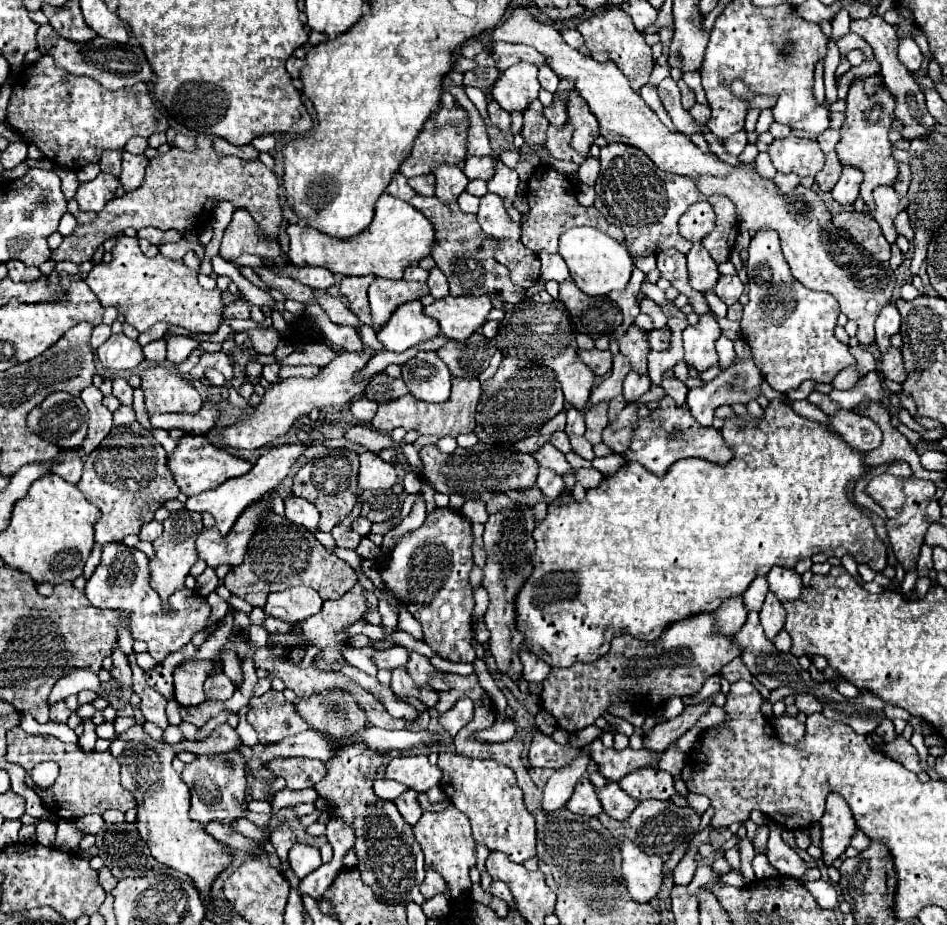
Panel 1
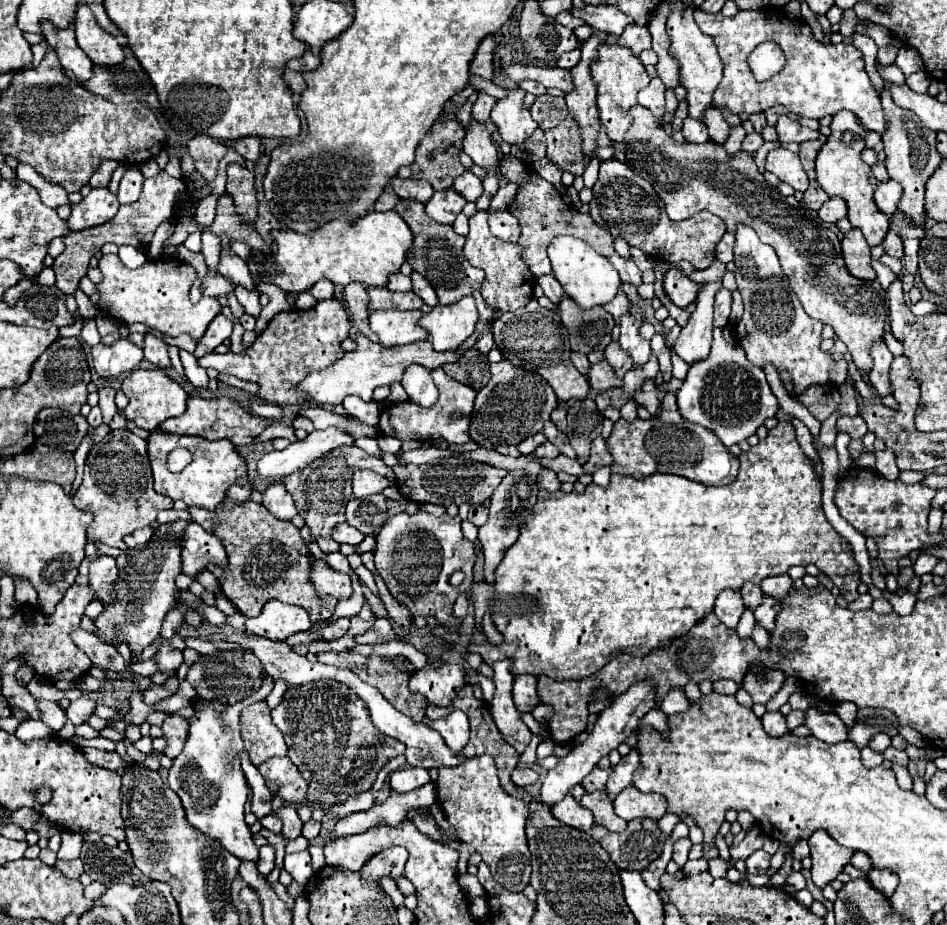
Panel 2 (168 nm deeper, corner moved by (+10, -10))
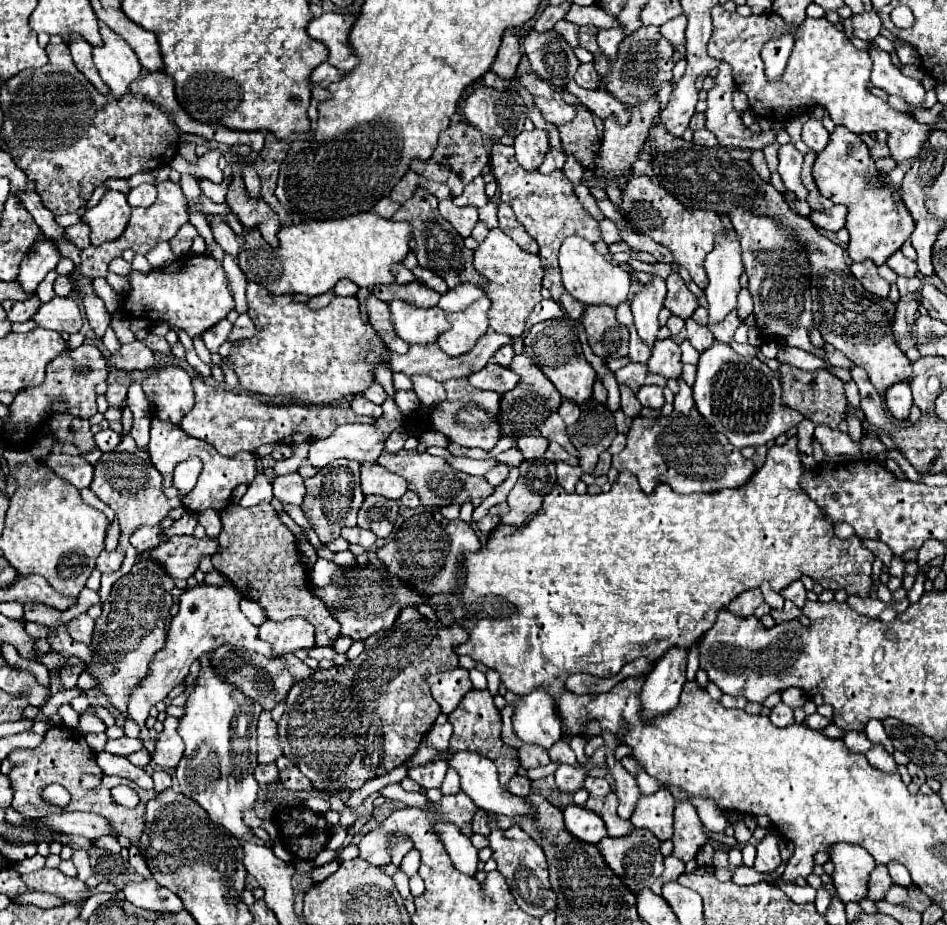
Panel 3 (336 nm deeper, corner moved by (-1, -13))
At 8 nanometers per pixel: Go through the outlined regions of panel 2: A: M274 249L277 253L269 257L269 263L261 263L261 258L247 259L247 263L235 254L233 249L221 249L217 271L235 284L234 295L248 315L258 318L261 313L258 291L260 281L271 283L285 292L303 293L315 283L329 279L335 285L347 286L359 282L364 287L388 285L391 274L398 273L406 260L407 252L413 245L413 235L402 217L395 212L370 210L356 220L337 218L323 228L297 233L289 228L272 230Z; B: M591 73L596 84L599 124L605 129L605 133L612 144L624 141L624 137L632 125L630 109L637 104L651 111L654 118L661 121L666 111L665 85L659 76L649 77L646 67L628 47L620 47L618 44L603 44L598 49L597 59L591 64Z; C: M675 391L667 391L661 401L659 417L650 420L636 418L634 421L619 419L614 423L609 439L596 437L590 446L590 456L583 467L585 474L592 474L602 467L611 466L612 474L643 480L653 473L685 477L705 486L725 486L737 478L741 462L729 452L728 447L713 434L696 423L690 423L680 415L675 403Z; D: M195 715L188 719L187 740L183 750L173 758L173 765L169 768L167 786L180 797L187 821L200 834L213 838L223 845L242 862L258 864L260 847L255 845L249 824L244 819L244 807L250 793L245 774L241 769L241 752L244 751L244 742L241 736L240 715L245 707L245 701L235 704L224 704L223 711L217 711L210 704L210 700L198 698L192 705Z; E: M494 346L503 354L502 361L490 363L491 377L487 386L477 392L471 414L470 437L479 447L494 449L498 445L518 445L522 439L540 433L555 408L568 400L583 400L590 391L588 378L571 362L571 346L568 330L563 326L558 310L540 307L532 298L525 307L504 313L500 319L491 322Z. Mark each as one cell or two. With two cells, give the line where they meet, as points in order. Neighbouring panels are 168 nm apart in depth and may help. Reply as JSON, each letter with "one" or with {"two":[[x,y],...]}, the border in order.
{"A":{"two":[[246,263],[252,285],[250,287],[243,285],[235,286]]},"B":{"two":[[651,78],[637,94],[638,103]]},"C":{"two":[[606,440],[606,450],[612,457],[612,463],[609,465]]},"D":"one","E":{"two":[[505,359],[510,360],[521,368],[533,370],[537,373],[550,386],[561,404]]}}

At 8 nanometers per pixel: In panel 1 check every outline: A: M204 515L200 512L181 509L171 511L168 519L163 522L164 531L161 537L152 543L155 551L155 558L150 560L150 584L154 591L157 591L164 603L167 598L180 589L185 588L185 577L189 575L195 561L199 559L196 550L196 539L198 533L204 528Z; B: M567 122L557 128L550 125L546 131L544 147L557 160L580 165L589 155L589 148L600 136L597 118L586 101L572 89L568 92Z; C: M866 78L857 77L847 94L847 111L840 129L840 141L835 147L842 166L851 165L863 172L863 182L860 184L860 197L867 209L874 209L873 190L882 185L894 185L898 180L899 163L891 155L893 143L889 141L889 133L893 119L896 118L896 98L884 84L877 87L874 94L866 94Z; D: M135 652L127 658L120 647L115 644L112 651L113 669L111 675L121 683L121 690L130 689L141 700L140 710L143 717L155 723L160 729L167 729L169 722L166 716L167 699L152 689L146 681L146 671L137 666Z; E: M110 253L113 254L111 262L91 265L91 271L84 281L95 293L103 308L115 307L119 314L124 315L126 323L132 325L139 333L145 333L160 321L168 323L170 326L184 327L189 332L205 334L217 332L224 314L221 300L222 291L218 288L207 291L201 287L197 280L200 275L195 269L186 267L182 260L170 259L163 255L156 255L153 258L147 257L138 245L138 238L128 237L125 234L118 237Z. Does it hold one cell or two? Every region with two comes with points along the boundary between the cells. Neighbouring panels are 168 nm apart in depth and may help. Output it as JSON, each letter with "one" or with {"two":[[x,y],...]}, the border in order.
{"A":"one","B":{"two":[[567,121],[572,127],[569,144],[585,156]]},"C":"one","D":{"two":[[128,658],[131,673],[133,688]]},"E":"one"}

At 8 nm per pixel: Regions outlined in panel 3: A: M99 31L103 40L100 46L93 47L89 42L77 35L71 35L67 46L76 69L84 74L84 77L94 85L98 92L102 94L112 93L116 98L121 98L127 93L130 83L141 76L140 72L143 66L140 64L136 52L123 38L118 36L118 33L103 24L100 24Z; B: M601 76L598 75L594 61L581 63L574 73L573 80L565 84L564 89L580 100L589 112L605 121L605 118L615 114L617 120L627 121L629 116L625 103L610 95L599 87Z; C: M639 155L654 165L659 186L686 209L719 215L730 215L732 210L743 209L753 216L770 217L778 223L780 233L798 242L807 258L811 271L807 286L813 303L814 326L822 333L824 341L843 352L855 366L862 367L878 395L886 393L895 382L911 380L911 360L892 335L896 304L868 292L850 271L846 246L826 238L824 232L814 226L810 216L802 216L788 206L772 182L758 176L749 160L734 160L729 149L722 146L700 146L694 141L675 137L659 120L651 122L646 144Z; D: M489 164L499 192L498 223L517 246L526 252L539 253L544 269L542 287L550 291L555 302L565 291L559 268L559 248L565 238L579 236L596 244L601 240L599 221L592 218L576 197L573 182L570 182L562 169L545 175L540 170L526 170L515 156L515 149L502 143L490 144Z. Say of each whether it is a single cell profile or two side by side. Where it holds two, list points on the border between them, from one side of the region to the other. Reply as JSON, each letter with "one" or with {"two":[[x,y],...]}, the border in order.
{"A":{"two":[[93,47],[93,64],[110,92]]},"B":{"two":[[573,78],[583,87],[599,87]]},"C":"one","D":{"two":[[499,201],[504,201],[513,210],[517,221],[537,243],[539,252]]}}

